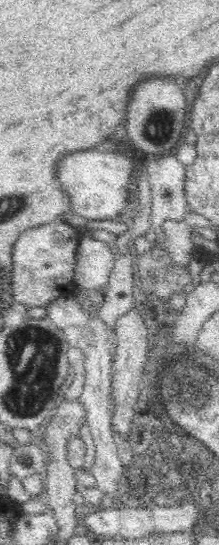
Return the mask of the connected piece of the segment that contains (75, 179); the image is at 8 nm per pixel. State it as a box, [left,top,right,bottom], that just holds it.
[58,151,138,220]

